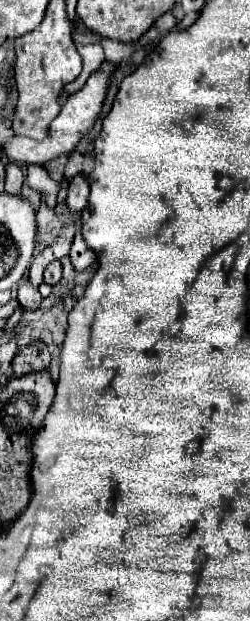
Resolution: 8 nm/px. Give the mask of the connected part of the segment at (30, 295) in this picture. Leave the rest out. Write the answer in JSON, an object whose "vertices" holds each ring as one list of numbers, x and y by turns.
{"vertices":[[27,279,19,285,17,297,19,297,19,305,23,305,27,311,39,309,39,305,41,305,41,301,43,301,39,289,37,289,31,281,27,281]]}

